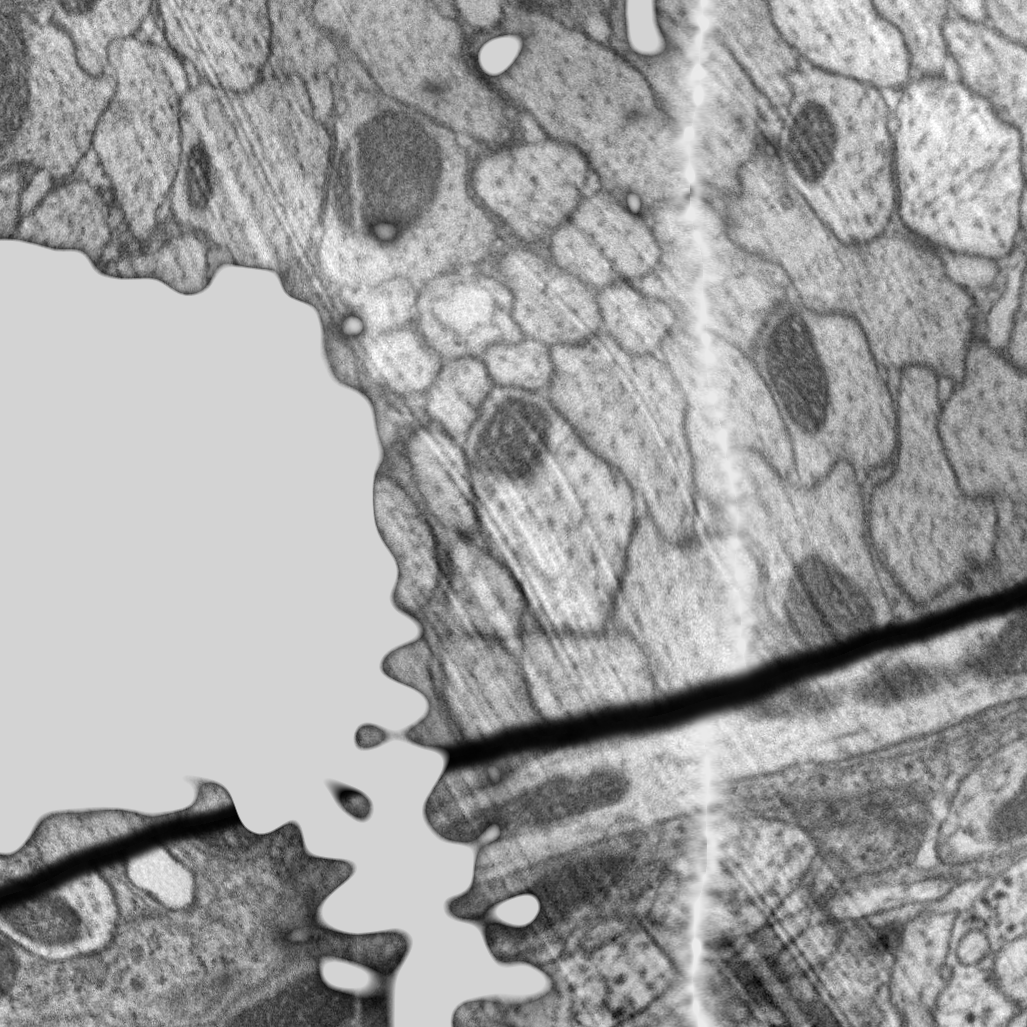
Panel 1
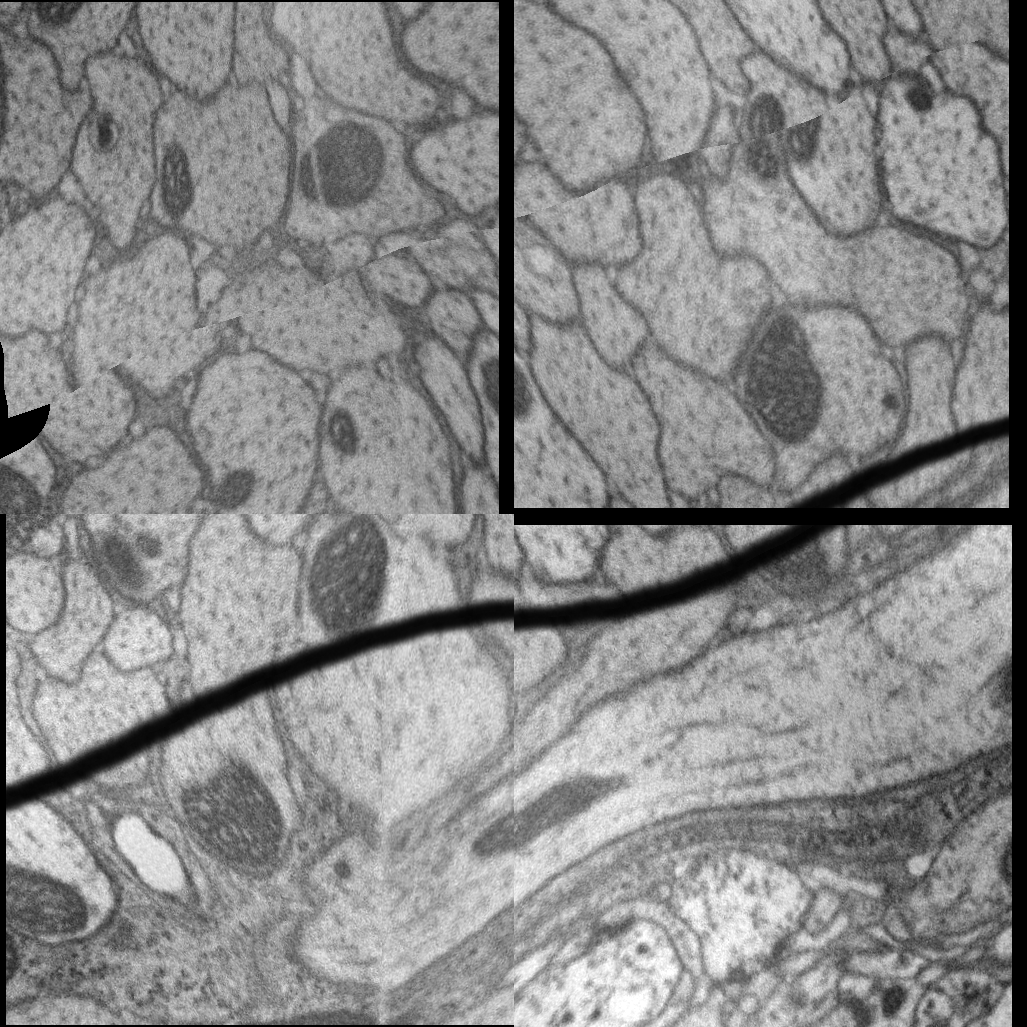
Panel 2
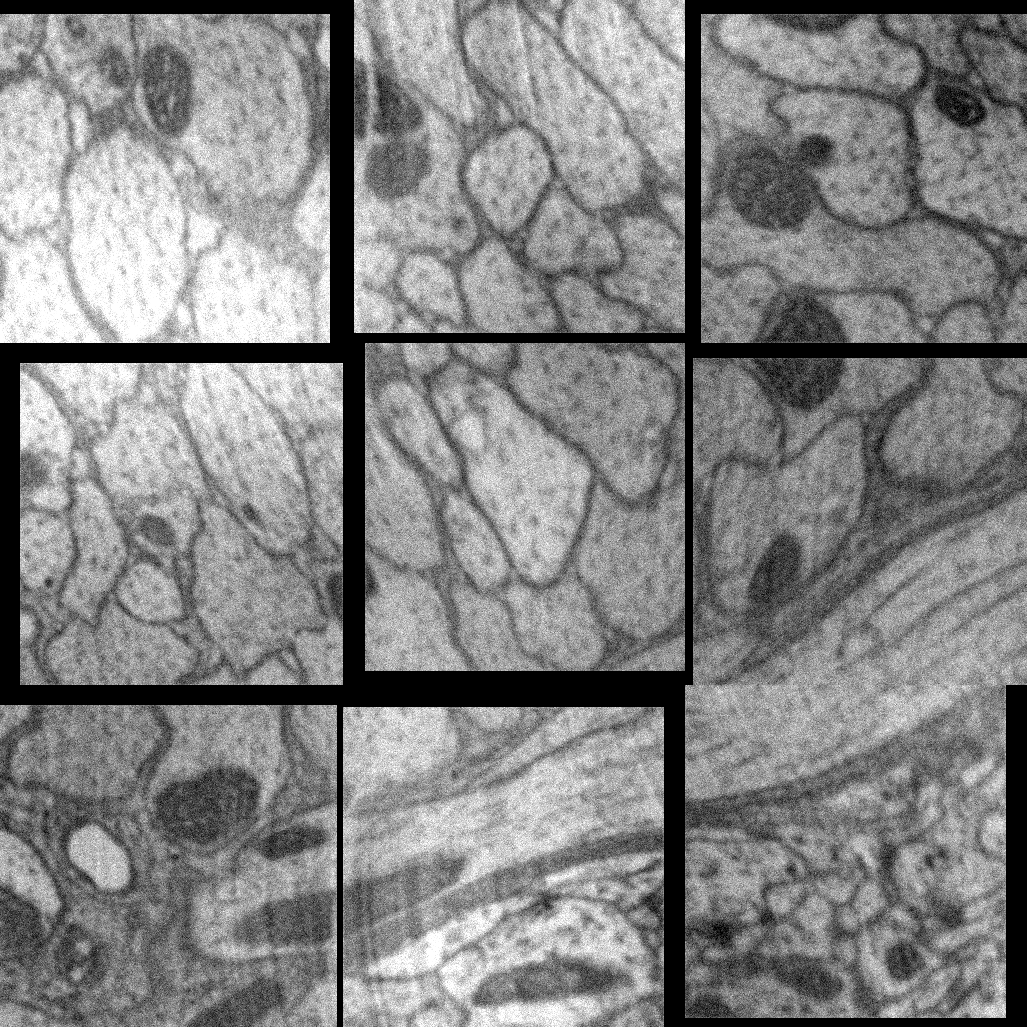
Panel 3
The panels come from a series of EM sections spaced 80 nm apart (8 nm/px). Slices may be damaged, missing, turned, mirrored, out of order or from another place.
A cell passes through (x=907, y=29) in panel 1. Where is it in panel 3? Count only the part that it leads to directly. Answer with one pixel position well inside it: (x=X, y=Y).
(x=931, y=18)

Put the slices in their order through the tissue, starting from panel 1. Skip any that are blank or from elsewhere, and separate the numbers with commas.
1, 2, 3

